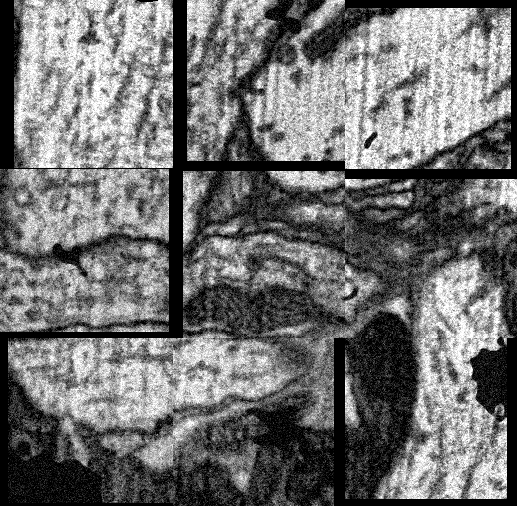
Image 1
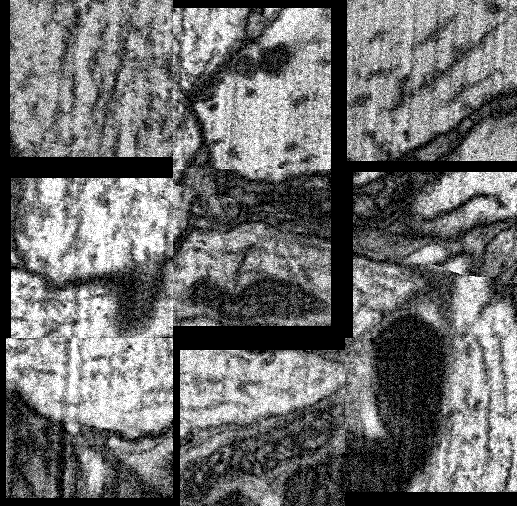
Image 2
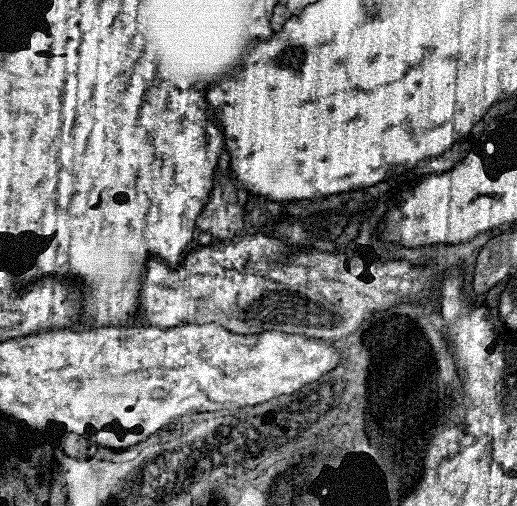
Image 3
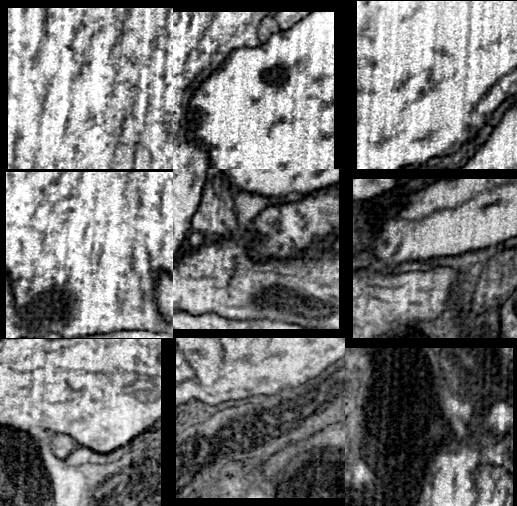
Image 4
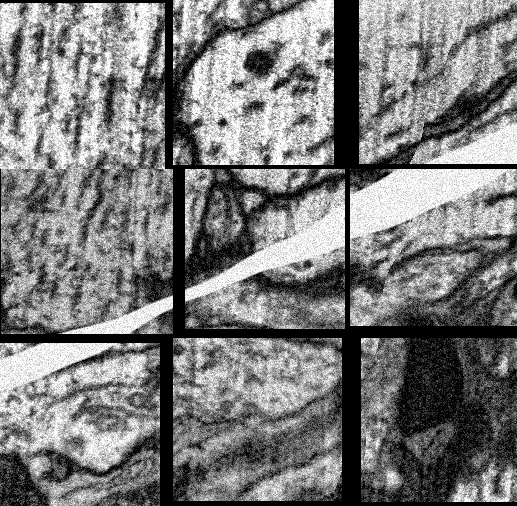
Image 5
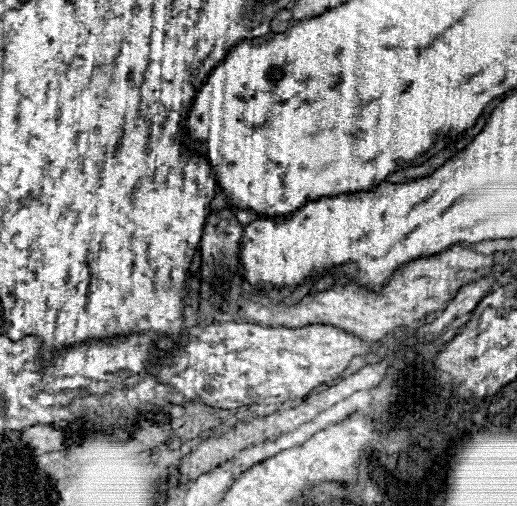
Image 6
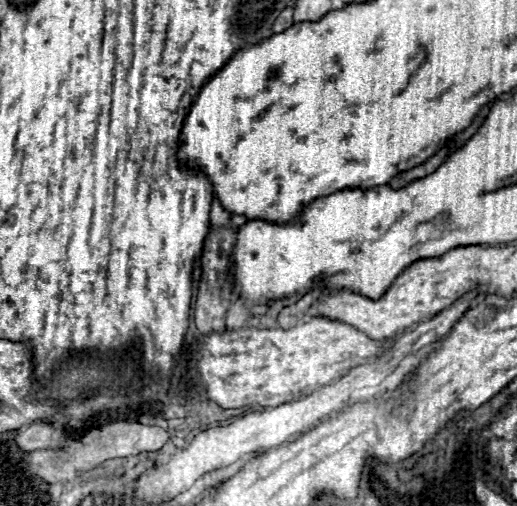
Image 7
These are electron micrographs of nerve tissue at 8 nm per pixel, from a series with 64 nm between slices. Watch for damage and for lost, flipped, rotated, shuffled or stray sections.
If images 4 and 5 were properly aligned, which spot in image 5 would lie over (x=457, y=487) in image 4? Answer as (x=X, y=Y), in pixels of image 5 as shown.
(x=485, y=470)

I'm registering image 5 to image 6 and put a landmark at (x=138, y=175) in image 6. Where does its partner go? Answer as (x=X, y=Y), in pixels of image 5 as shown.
(x=131, y=173)

